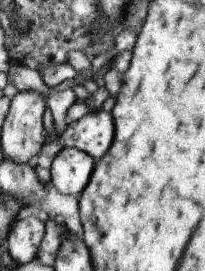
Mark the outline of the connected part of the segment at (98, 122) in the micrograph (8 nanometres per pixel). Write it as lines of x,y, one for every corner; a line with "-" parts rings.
103,108
100,111
90,111
66,126
59,138
64,147
83,150
98,160
106,154
114,140
112,114

